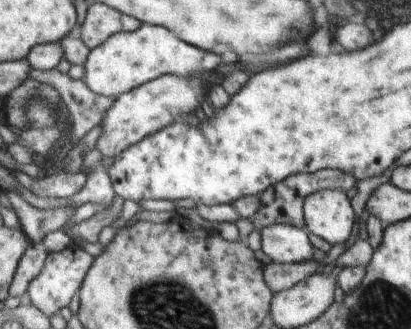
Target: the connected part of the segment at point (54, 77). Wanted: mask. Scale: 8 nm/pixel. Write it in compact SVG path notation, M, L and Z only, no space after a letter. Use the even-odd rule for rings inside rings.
M32 69L29 76L38 82L49 84L59 92L61 101L71 114L73 147L103 120L106 111L116 99L95 93L82 79L74 80L68 73L58 69Z

